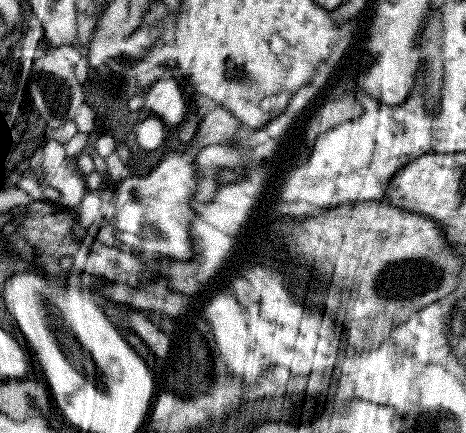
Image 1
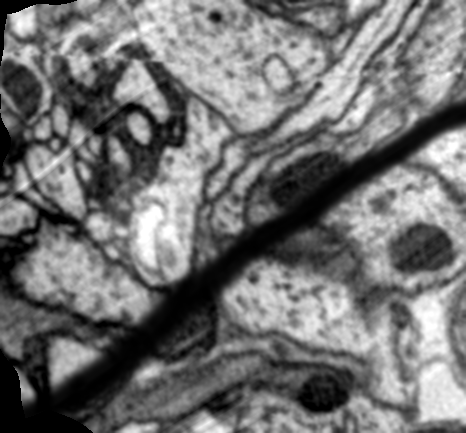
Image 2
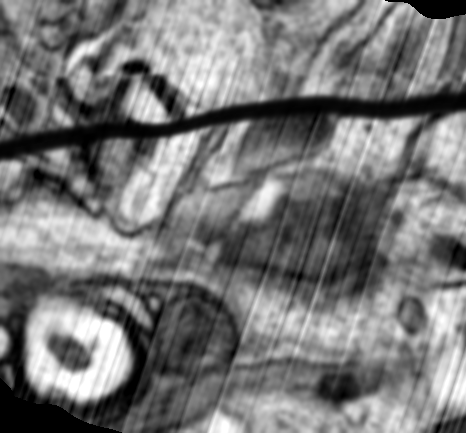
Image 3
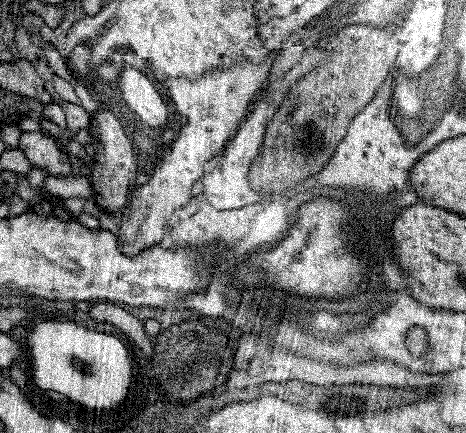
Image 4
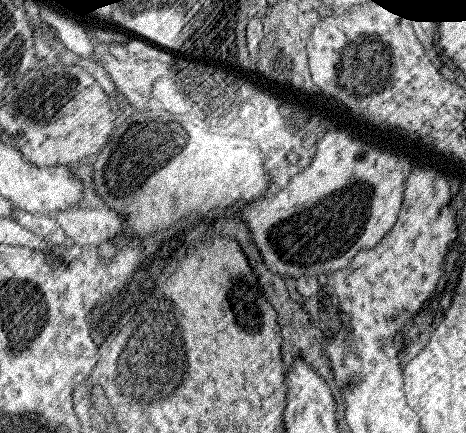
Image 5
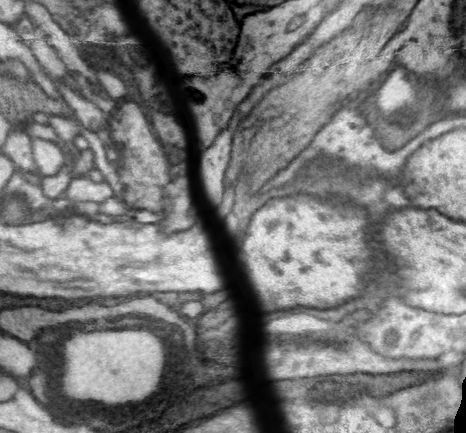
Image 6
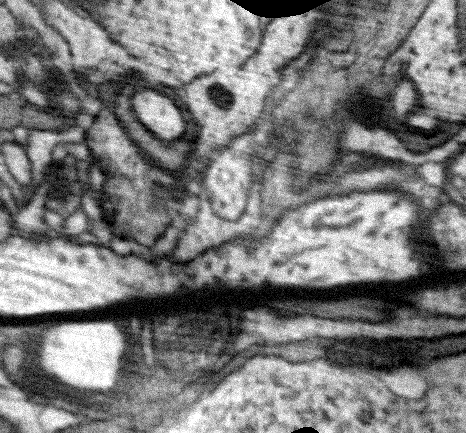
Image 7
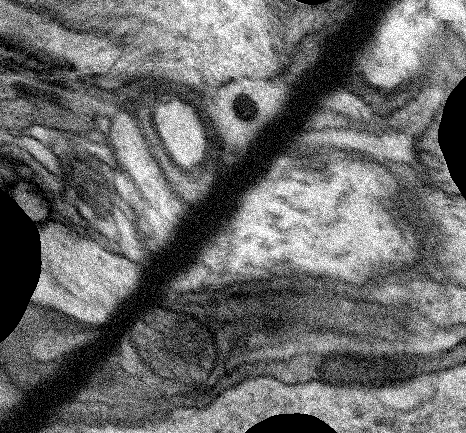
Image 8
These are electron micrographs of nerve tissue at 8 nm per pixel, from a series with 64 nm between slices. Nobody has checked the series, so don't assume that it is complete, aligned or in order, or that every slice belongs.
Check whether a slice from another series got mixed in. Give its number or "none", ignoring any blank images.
5

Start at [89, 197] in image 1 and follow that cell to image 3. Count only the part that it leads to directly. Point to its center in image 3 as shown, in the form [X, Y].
[81, 187]

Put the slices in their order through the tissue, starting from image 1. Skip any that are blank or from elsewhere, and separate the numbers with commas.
1, 2, 3, 4, 6, 7, 8

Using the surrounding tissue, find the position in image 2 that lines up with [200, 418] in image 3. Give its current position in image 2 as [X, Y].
[180, 412]

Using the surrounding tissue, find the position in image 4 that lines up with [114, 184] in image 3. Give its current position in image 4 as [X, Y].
[115, 203]

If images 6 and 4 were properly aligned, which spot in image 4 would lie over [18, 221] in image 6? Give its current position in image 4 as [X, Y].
[3, 213]

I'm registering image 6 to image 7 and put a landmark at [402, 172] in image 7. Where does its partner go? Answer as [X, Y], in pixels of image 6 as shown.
[368, 168]

